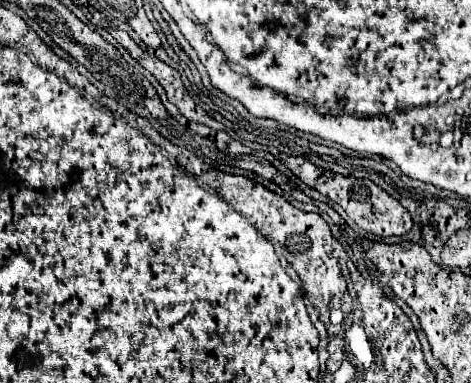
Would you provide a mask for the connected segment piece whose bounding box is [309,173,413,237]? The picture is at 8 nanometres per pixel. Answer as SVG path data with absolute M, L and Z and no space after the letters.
M331 173L331 177L321 177L321 183L309 183L309 187L317 189L319 193L327 195L331 201L339 203L347 215L367 233L373 233L377 237L389 237L389 235L403 235L413 227L409 211L393 199L389 193L385 193L381 187L377 187L371 179L357 181L355 177L345 177L339 173Z

